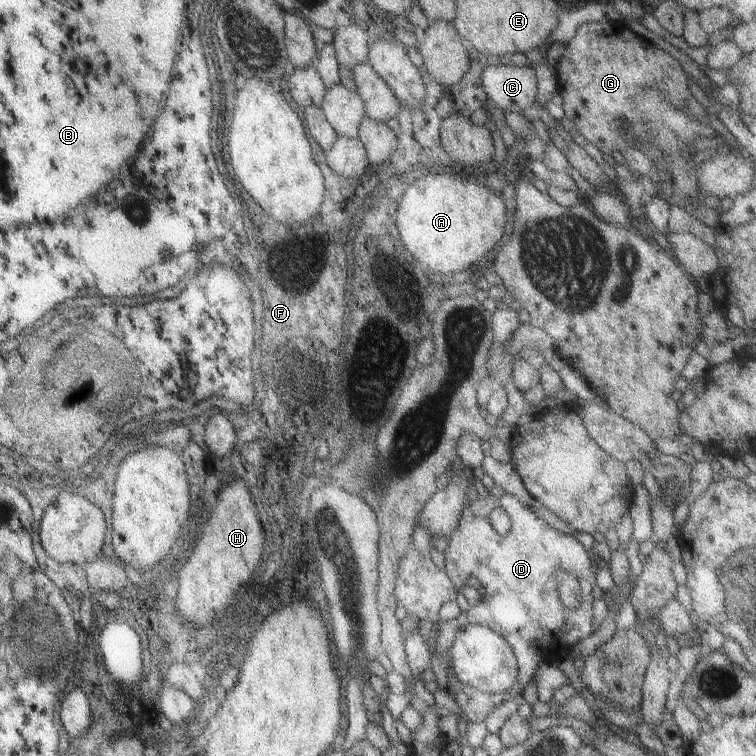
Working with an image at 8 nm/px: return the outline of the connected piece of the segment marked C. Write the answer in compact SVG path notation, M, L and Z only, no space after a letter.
M498 63L487 65L480 74L479 82L487 101L503 111L521 112L534 104L536 95L533 66L505 66Z

